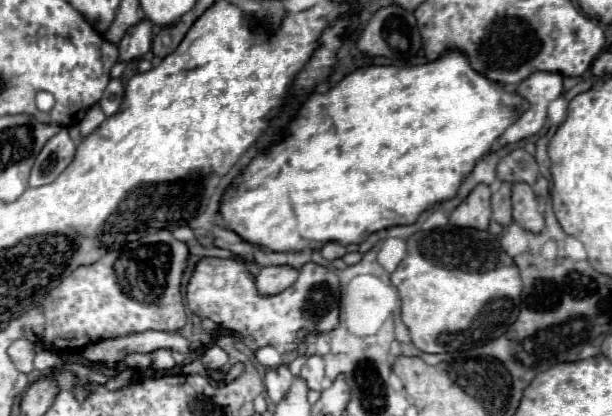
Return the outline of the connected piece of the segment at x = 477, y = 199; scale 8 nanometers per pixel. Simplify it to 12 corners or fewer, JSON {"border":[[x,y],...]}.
{"border":[[479,184],[449,216],[459,228],[487,230],[491,190]]}

